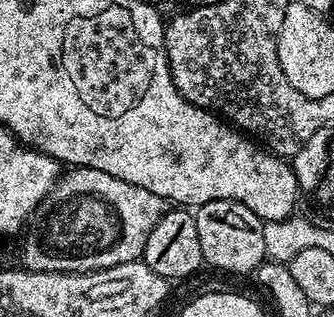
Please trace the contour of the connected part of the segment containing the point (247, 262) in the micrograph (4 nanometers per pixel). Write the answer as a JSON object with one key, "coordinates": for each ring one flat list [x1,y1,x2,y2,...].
{"coordinates":[[233,198,210,200,195,207,194,217,198,228,198,244,207,265,228,274,251,275,266,260,266,243,263,239,264,222,250,208]]}

